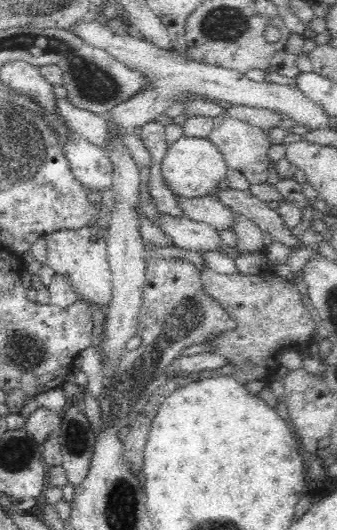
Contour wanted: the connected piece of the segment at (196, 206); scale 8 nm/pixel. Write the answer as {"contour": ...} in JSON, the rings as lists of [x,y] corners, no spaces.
{"contour":[[[217,195],[178,199],[177,204],[185,217],[199,223],[207,223],[217,231],[231,230],[235,223],[234,212],[221,204]]]}

